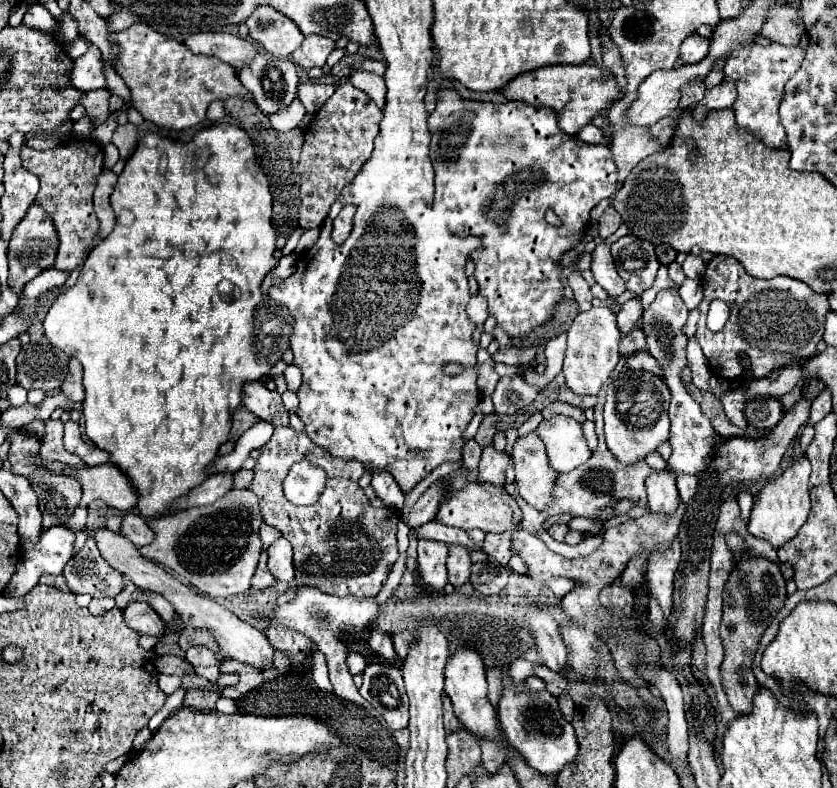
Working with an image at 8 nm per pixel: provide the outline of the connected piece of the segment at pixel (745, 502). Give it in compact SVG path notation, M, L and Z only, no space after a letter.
M741 490L739 496L737 496L737 502L741 506L741 518L743 518L743 522L747 522L751 506L753 506L753 494L749 490Z

